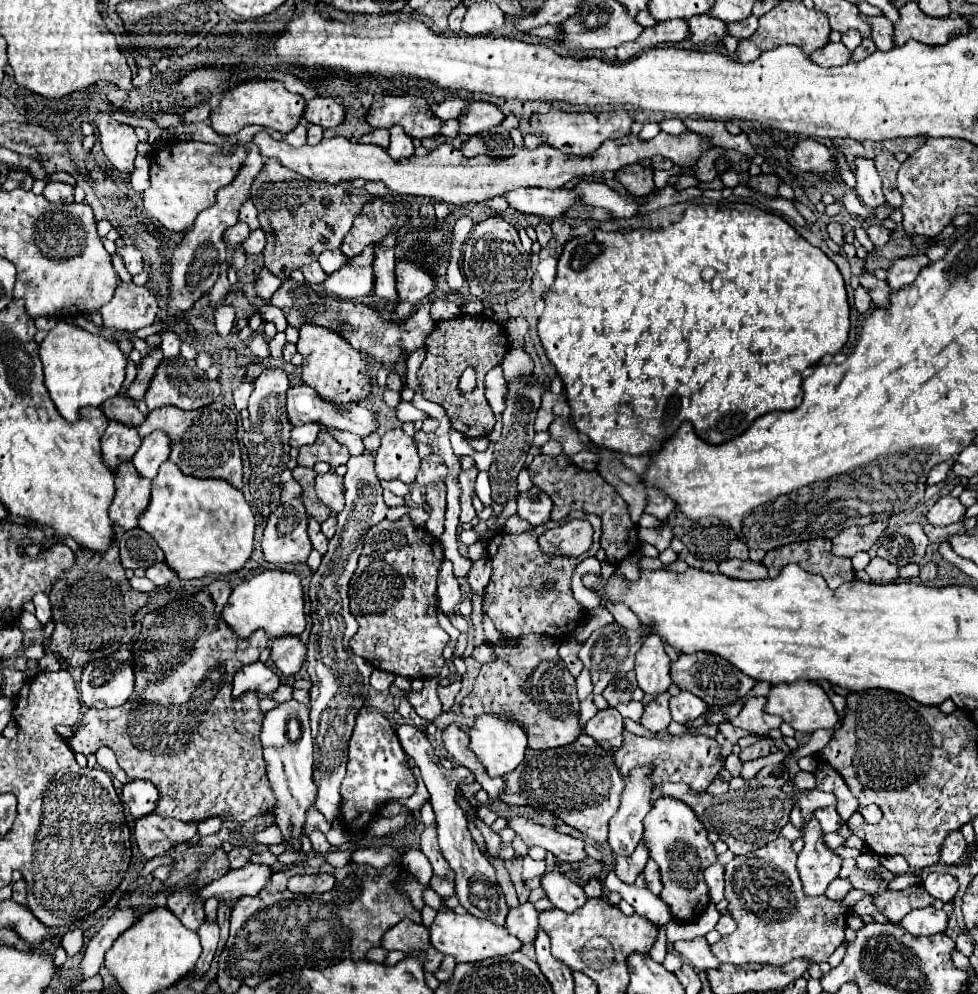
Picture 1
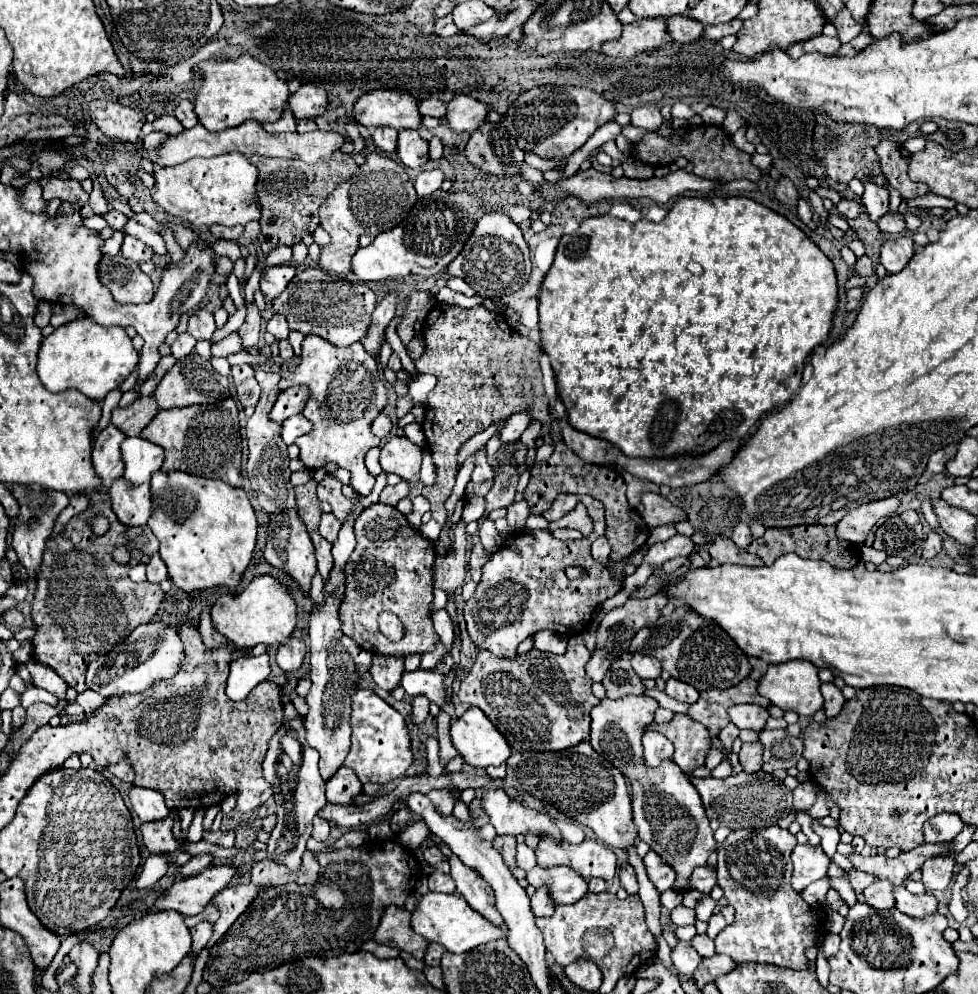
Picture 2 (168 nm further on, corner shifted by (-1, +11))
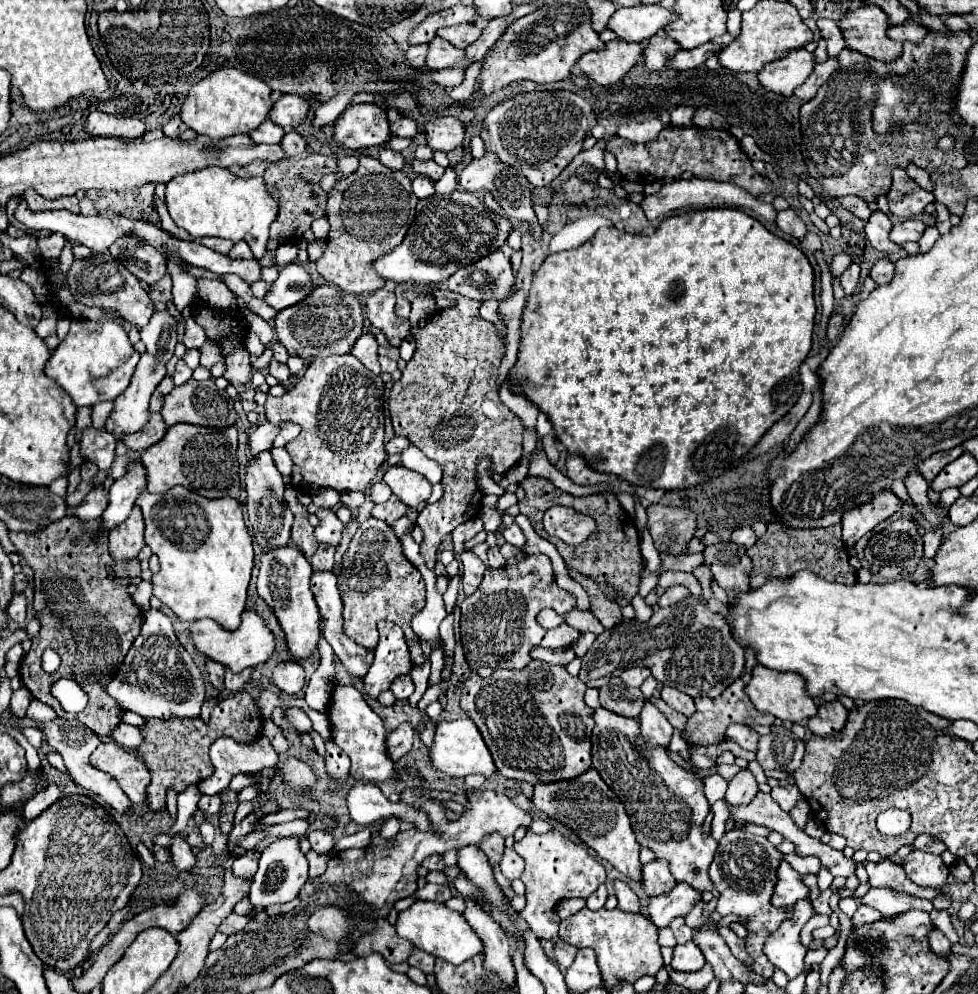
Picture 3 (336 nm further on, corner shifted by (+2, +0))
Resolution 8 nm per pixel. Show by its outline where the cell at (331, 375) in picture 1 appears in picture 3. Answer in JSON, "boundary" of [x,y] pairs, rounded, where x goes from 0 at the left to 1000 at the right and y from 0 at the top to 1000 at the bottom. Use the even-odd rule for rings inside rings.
{"boundary":[[[360,356],[352,358],[335,358],[335,360],[323,360],[309,382],[297,390],[290,398],[274,398],[270,410],[272,421],[276,425],[288,425],[297,423],[307,427],[309,435],[305,441],[294,445],[292,453],[299,459],[301,471],[299,471],[299,489],[311,497],[323,497],[329,491],[339,491],[344,495],[358,495],[366,493],[372,495],[380,481],[384,479],[389,467],[393,465],[393,384],[389,378],[380,376],[378,372],[372,372]]]}

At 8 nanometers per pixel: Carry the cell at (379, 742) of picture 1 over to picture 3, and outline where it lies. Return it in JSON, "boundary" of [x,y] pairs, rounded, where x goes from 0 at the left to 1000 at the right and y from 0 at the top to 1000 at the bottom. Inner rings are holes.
{"boundary":[[[344,690],[335,708],[335,724],[339,744],[358,761],[358,779],[372,787],[395,787],[403,781],[403,767],[395,759],[395,732],[389,720],[374,708],[370,698],[362,690]]]}

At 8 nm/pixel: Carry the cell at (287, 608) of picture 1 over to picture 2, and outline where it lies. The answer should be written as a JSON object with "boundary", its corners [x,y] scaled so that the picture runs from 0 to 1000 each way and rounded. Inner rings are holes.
{"boundary":[[[279,578],[261,580],[246,597],[230,597],[216,611],[218,629],[242,651],[261,651],[263,647],[279,649],[298,641],[304,627],[304,609],[293,589]]]}

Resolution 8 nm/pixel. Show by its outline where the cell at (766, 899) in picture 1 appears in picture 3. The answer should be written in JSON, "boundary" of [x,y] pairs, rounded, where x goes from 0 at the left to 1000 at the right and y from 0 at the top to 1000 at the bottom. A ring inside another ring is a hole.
{"boundary":[[[751,833],[751,835],[744,835],[734,847],[730,865],[724,873],[726,885],[736,897],[734,918],[755,920],[765,924],[763,934],[767,936],[767,942],[763,944],[763,956],[771,964],[771,978],[779,980],[781,984],[789,984],[791,980],[791,972],[785,968],[785,964],[779,958],[781,946],[802,926],[802,913],[793,913],[787,909],[787,901],[793,887],[793,875],[798,867],[800,867],[800,859],[781,841],[771,841],[763,835]]]}

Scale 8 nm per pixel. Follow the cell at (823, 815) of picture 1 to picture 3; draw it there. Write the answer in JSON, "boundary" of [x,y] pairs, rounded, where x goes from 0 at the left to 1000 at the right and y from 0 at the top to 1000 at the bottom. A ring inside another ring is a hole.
{"boundary":[[[806,789],[806,791],[793,791],[793,793],[789,793],[789,795],[787,795],[787,801],[789,801],[804,817],[808,817],[808,813],[812,813],[814,805],[818,803],[818,797],[816,797],[816,793],[814,793],[812,789]]]}

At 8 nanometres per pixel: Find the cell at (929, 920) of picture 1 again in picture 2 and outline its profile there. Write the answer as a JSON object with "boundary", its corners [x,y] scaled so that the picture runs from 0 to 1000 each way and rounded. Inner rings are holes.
{"boundary":[[[921,890],[915,892],[915,912],[934,925],[944,925],[958,916],[958,904],[952,898],[934,900]]]}

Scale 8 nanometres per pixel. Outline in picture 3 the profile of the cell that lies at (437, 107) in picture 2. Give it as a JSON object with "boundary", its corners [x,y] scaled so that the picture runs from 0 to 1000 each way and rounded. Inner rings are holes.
{"boundary":[[[409,119],[409,121],[401,123],[401,135],[405,139],[421,139],[425,133],[427,133],[427,127],[419,119]]]}

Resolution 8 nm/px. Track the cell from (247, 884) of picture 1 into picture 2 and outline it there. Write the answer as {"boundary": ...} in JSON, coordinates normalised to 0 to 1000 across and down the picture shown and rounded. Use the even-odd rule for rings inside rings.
{"boundary":[[[220,870],[201,880],[189,882],[189,884],[177,888],[167,898],[167,902],[156,910],[154,916],[179,914],[187,921],[201,921],[212,912],[212,908],[218,904],[218,900],[222,900],[230,892],[238,890],[242,880],[244,880],[242,872]]]}

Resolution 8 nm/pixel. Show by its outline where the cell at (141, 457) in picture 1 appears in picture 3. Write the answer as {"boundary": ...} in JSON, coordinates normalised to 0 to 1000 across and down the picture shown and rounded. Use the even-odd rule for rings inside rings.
{"boundary":[[[135,467],[131,477],[123,483],[119,483],[110,495],[110,509],[104,517],[104,527],[102,527],[102,537],[115,535],[123,525],[127,525],[133,519],[133,513],[141,501],[141,497],[149,491],[149,477],[147,469]]]}

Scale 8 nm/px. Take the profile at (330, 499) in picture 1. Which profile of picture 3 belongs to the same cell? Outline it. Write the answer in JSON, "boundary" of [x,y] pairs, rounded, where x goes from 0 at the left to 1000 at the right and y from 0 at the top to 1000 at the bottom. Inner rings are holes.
{"boundary":[[[325,511],[323,513],[325,519],[325,529],[323,529],[323,543],[337,547],[337,549],[346,549],[350,543],[350,533],[352,527],[346,523],[346,519],[342,517],[342,513],[333,513],[333,511]]]}

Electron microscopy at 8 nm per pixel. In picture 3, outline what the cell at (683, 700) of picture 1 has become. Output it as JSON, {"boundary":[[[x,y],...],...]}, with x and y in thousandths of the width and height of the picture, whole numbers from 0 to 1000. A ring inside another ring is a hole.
{"boundary":[[[685,690],[677,692],[677,704],[683,710],[687,710],[691,716],[699,718],[699,720],[708,720],[710,714],[712,714],[710,712],[710,704],[703,698],[699,698],[699,696],[691,694],[691,692],[685,692]]]}

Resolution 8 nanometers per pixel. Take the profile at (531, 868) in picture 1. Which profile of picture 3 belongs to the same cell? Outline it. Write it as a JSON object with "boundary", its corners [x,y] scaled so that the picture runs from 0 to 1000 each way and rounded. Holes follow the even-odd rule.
{"boundary":[[[515,853],[515,861],[511,865],[511,875],[519,885],[526,885],[536,877],[536,865],[532,861],[528,861],[528,857],[524,853]]]}

